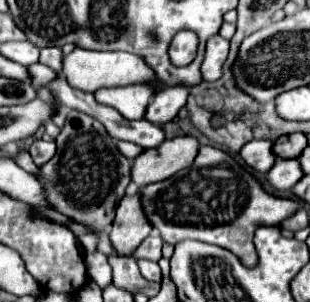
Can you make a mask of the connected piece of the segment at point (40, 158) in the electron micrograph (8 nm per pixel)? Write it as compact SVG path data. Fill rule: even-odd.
M35 140L31 146L29 146L29 154L33 158L33 162L37 166L45 164L47 160L53 158L55 154L55 142L47 142L47 140Z

